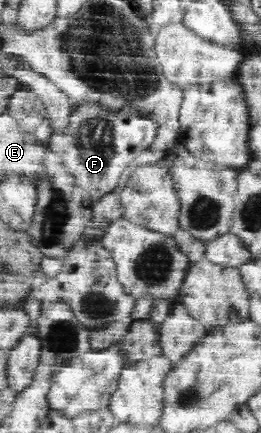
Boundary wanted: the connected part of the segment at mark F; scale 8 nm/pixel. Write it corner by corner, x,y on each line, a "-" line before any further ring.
84,104
72,109
70,129
66,133
52,132
47,146
64,157
64,165
76,177
76,184
89,193
92,202
98,201
118,186
128,162
147,150
156,127
150,120
138,117
131,107
108,111
97,104

